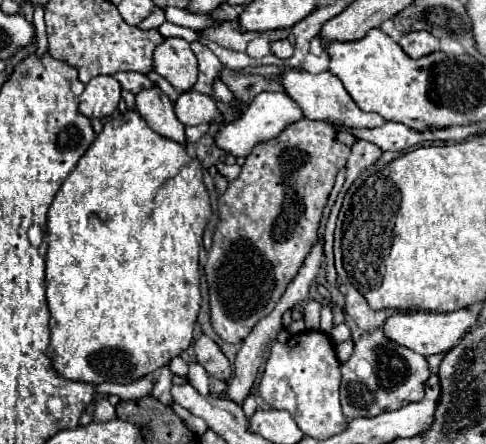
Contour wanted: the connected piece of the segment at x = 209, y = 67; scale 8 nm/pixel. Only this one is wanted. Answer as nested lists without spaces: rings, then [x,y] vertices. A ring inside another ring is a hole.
[[[192,42],[192,52],[198,58],[200,64],[200,72],[198,72],[198,82],[194,84],[196,92],[202,94],[212,94],[212,86],[216,80],[220,80],[220,72],[222,72],[222,64],[220,60],[200,42]]]

